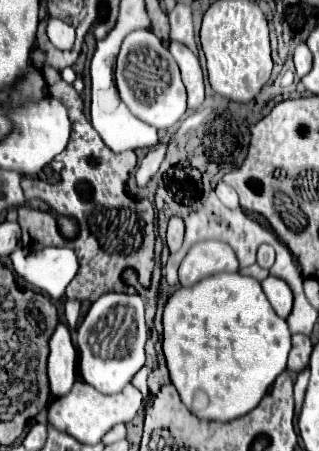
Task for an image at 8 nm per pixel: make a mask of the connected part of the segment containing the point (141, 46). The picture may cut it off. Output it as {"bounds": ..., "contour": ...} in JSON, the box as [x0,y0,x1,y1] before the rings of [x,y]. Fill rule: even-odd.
{"bounds":[116,30,186,128],"contour":[[[148,30],[130,32],[122,42],[116,66],[116,88],[128,110],[154,128],[170,128],[186,112],[186,90],[178,64],[170,50]]]}

